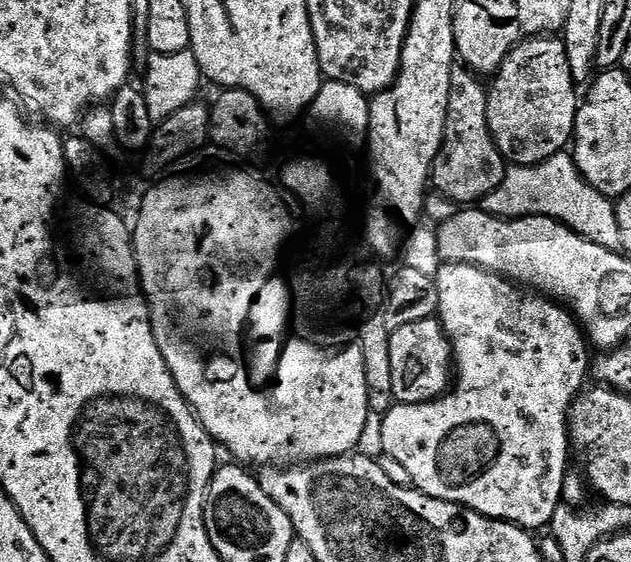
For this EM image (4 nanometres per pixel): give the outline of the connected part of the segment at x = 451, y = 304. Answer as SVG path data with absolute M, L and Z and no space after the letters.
M453 262L444 265L435 278L435 287L439 293L438 319L443 323L443 330L451 339L453 358L457 363L457 381L453 389L442 398L435 398L432 402L421 404L392 405L388 414L382 415L383 427L379 430L379 438L383 441L383 454L393 456L409 471L411 486L430 498L455 502L458 506L465 506L469 510L476 510L486 518L499 518L503 522L511 522L515 526L522 526L528 532L536 532L550 527L557 508L563 502L563 482L567 479L567 454L569 458L569 415L571 403L578 399L584 389L583 381L587 378L587 346L588 339L585 331L570 310L560 303L522 285L516 284L502 274L495 274L480 266L468 262Z

